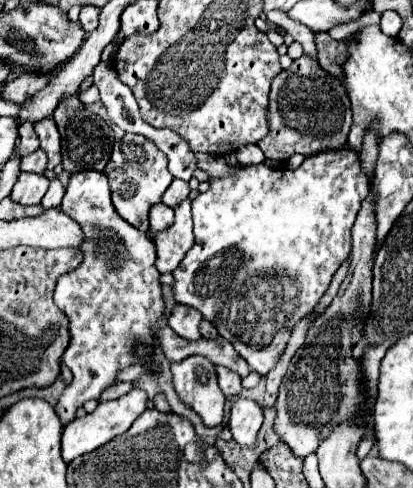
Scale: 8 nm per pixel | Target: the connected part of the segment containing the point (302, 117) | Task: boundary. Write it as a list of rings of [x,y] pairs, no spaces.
[[[302,56],[294,60],[288,70],[282,70],[282,74],[274,78],[268,104],[268,122],[270,132],[258,142],[258,146],[270,160],[282,162],[296,152],[312,156],[324,150],[336,150],[346,144],[352,126],[350,98],[344,84],[324,72],[318,60]]]

